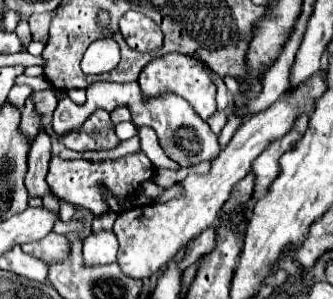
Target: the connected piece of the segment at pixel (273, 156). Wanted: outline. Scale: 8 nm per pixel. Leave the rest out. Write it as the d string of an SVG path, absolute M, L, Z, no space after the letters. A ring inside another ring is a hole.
M307 115L299 117L295 127L283 135L281 139L273 141L255 161L253 161L253 175L255 175L255 185L259 191L265 191L269 189L269 185L273 183L273 179L277 179L277 173L279 173L279 159L283 153L287 153L299 137L303 137L303 133L307 131Z

